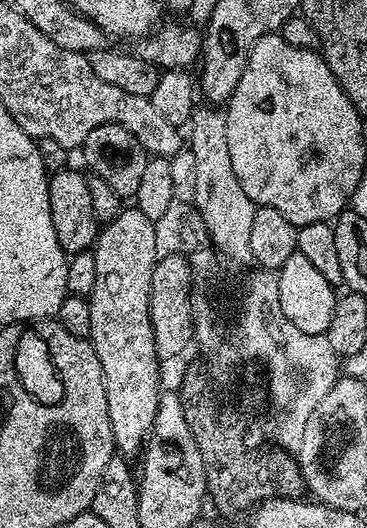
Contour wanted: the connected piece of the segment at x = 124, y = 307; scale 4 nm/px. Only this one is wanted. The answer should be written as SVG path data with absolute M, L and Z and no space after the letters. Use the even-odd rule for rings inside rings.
M136 208L117 214L106 226L100 227L92 247L95 256L95 288L88 294L91 308L91 332L88 339L92 342L103 368L107 412L111 416L113 445L122 455L140 455L150 435L156 414L158 391L153 362L153 334L149 319L151 300L152 270L159 259L159 243L156 240L154 221L143 216Z

